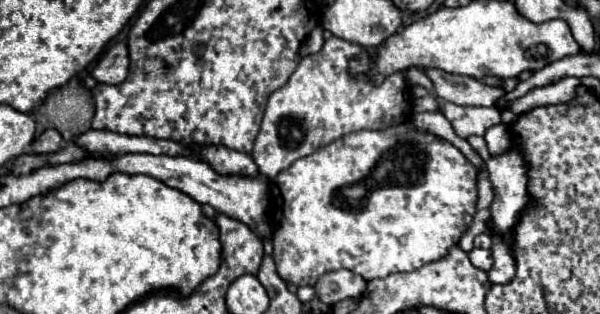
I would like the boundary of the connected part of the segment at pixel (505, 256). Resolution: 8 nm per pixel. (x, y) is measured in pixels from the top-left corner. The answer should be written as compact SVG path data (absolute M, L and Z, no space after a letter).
M492 234L492 248L490 250L494 256L494 266L488 272L490 284L508 284L514 278L516 268L514 268L514 258L508 252L504 238L500 238L498 234Z

